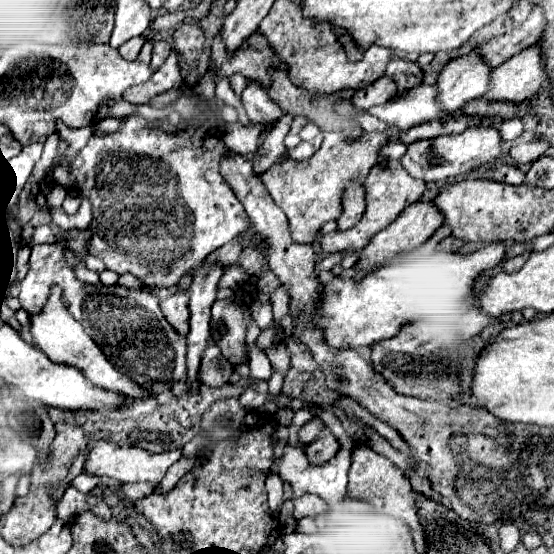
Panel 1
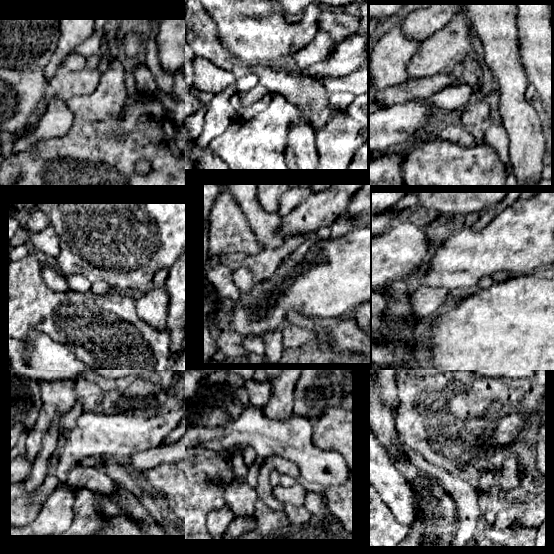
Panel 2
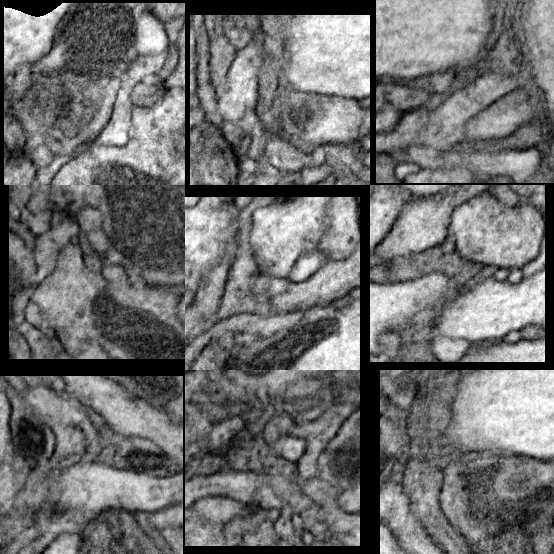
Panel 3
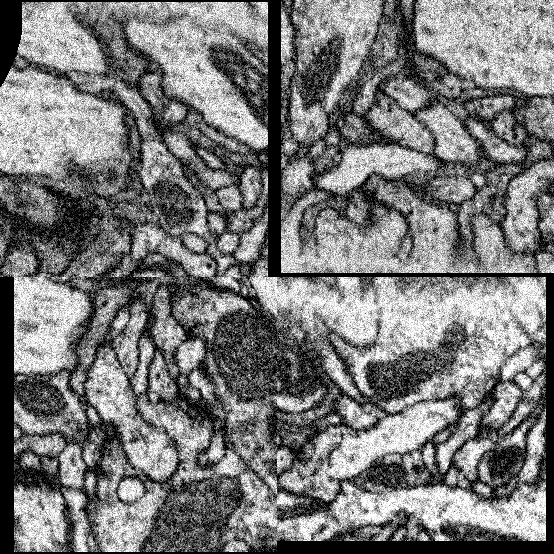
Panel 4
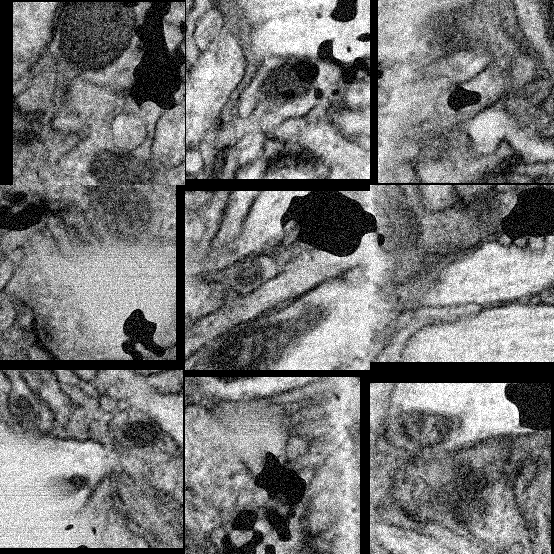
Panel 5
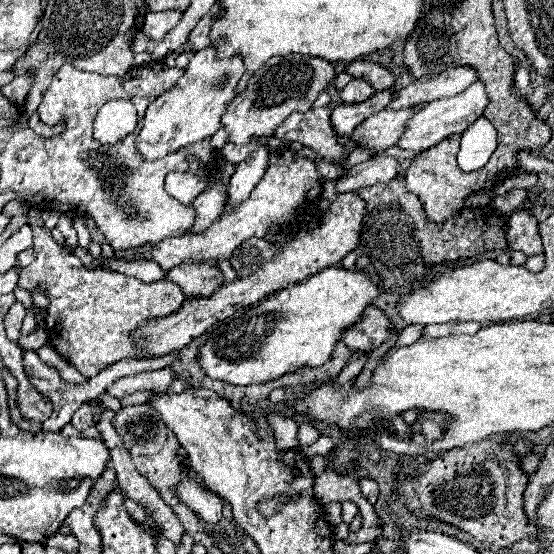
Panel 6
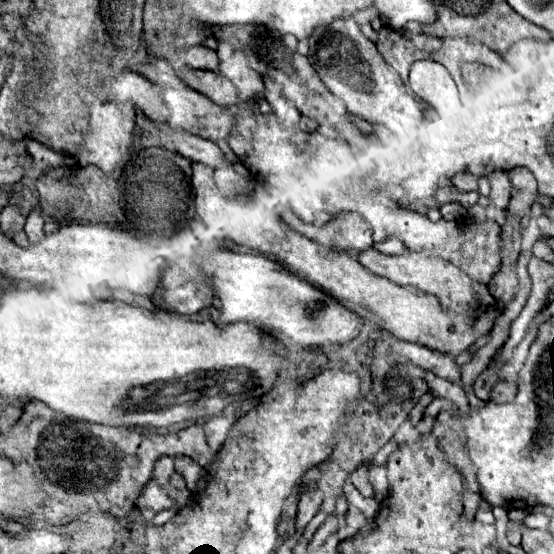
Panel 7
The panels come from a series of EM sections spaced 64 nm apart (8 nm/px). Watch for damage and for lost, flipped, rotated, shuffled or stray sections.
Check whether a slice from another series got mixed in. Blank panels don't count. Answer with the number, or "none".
none

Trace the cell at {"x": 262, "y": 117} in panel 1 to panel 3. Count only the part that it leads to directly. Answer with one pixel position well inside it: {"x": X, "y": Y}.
{"x": 286, "y": 157}

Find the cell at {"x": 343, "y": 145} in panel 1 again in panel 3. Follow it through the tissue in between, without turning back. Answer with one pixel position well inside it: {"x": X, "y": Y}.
{"x": 294, "y": 225}

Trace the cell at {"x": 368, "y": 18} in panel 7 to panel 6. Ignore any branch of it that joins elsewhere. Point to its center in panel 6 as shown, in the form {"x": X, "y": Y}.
{"x": 200, "y": 38}

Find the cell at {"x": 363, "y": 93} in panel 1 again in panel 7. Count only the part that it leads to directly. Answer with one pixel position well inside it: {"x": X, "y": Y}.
{"x": 199, "y": 58}

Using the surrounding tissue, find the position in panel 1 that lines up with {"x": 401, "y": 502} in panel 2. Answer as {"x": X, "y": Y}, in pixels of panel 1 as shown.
{"x": 424, "y": 547}

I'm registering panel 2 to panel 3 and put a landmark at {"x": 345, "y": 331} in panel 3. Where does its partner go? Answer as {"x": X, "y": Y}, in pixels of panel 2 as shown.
{"x": 334, "y": 259}

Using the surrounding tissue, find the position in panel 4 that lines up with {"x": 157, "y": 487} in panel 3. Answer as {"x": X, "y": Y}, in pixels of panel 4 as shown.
{"x": 371, "y": 500}

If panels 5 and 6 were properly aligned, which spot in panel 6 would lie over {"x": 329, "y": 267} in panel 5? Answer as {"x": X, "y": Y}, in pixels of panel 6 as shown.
{"x": 329, "y": 252}

